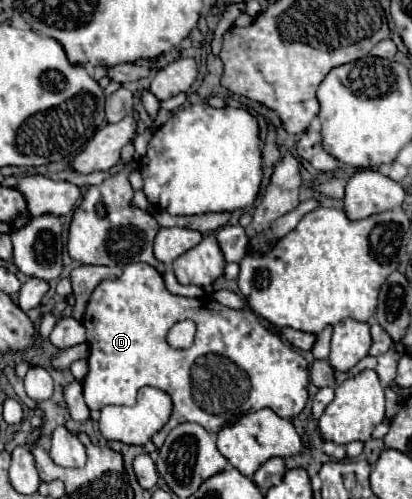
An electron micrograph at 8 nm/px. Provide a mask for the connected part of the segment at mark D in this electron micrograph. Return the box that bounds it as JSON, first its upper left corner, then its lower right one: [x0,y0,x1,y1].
[84,264,308,448]

